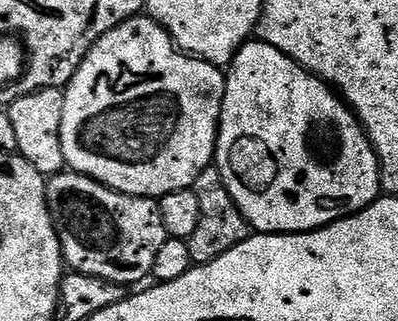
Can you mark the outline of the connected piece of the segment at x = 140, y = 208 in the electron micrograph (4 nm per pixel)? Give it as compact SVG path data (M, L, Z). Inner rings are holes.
M72 171L52 174L45 182L45 193L53 212L61 253L72 272L126 287L140 286L140 281L152 274L159 250L170 238L163 227L160 204L154 198L120 193Z

